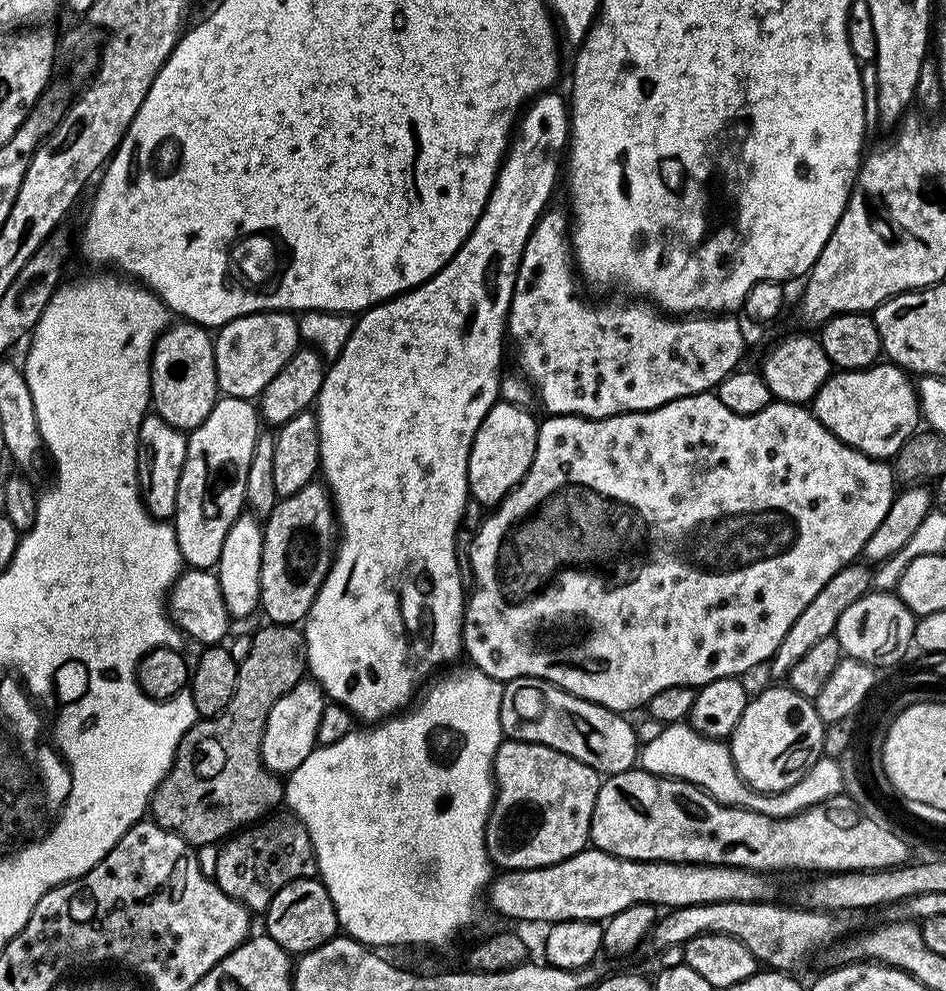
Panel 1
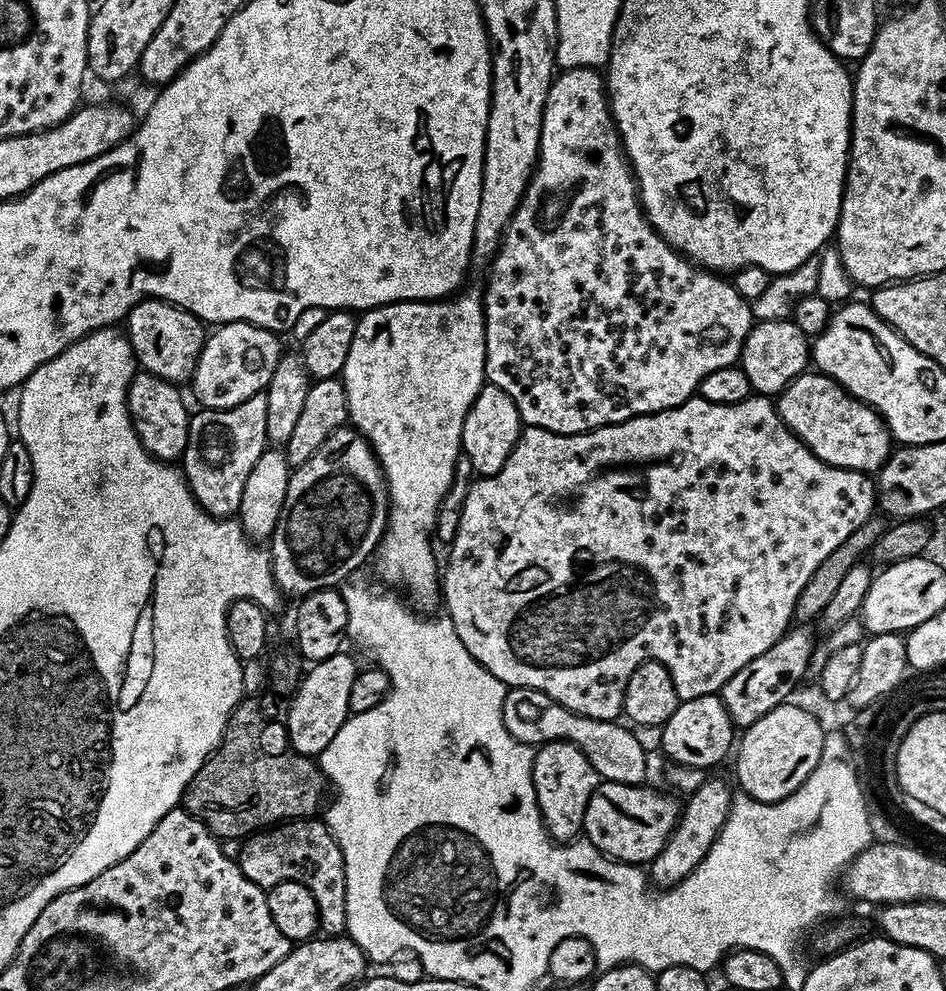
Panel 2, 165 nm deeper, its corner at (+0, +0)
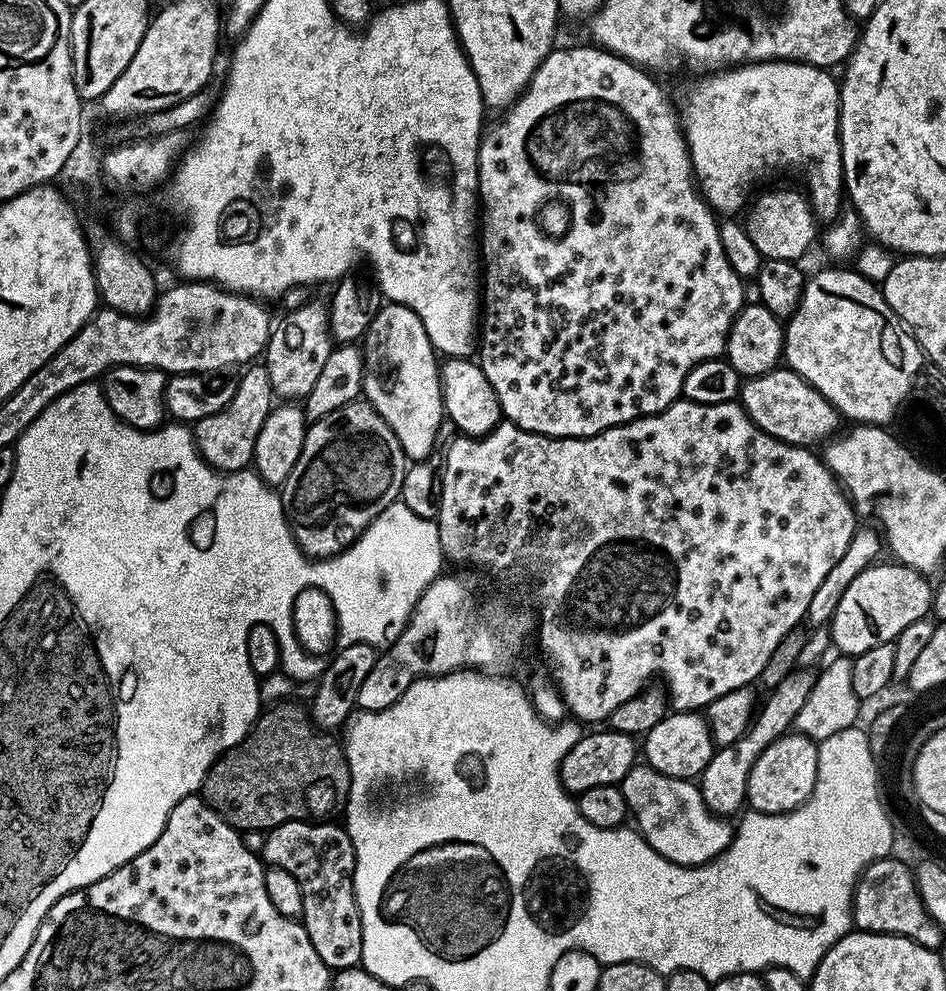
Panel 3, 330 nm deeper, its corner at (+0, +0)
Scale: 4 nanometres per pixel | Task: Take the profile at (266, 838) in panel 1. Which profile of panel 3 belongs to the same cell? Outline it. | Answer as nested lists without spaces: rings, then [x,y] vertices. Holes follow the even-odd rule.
[[[287,820],[282,822],[282,826],[269,828],[265,835],[262,860],[268,868],[281,868],[286,870],[286,874],[294,874],[300,883],[304,899],[302,923],[310,934],[310,942],[314,942],[314,950],[318,950],[318,958],[322,958],[322,962],[326,962],[326,966],[333,970],[355,968],[362,958],[362,918],[352,881],[355,870],[354,846],[344,826],[328,823],[332,822]]]

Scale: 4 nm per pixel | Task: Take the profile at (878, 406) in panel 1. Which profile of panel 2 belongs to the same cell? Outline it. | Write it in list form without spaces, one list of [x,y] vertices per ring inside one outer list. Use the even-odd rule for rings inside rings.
[[[806,370],[775,397],[780,421],[822,462],[835,468],[876,474],[894,451],[883,416],[862,400],[855,400],[837,380],[819,370]]]

